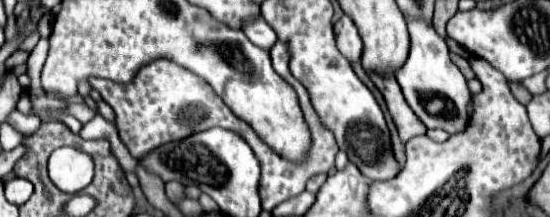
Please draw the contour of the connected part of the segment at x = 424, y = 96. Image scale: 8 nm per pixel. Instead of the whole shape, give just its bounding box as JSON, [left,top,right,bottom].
[395,17,469,133]

